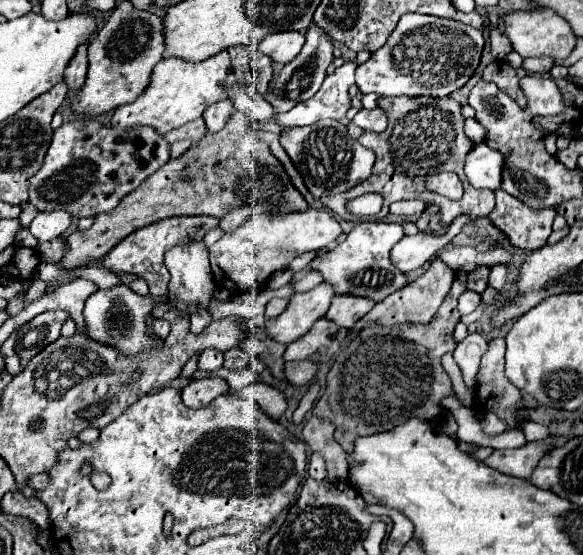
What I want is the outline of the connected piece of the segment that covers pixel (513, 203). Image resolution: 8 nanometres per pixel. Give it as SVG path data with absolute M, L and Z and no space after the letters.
M495 190L495 208L491 210L489 220L517 250L537 250L539 246L545 246L553 218L553 208L533 210L511 194Z

